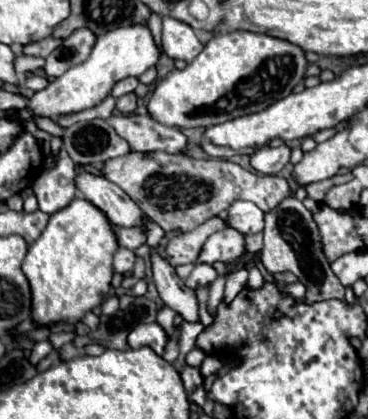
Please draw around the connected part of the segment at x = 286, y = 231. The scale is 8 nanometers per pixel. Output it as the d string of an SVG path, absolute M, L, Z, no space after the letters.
M287 196L281 200L271 212L265 212L265 228L263 228L263 248L261 262L267 272L293 272L307 286L307 302L321 302L331 298L345 298L345 286L331 272L327 258L323 256L321 238L317 232L317 224L313 222L311 212L303 206L295 196Z

